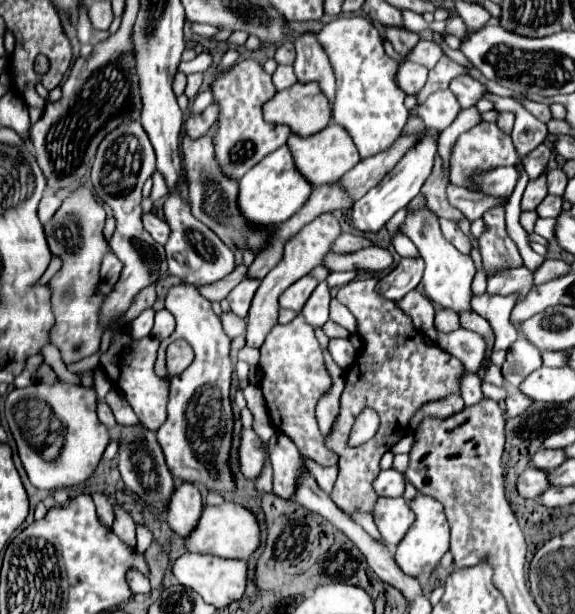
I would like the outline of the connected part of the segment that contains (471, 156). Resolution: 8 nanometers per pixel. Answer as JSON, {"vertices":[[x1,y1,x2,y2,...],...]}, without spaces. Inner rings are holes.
{"vertices":[[481,122,457,138,457,144,451,154,451,182,455,186,465,186,473,170,513,166,515,162,517,162,517,154,511,144,511,138,505,136,493,122]]}

